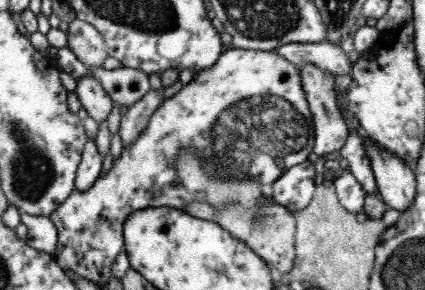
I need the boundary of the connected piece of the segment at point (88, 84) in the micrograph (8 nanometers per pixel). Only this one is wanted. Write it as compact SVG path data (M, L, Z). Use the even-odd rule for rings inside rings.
M90 73L75 79L75 81L74 93L88 116L97 123L105 120L109 116L109 112L111 112L112 102L102 89L100 82L93 78Z

